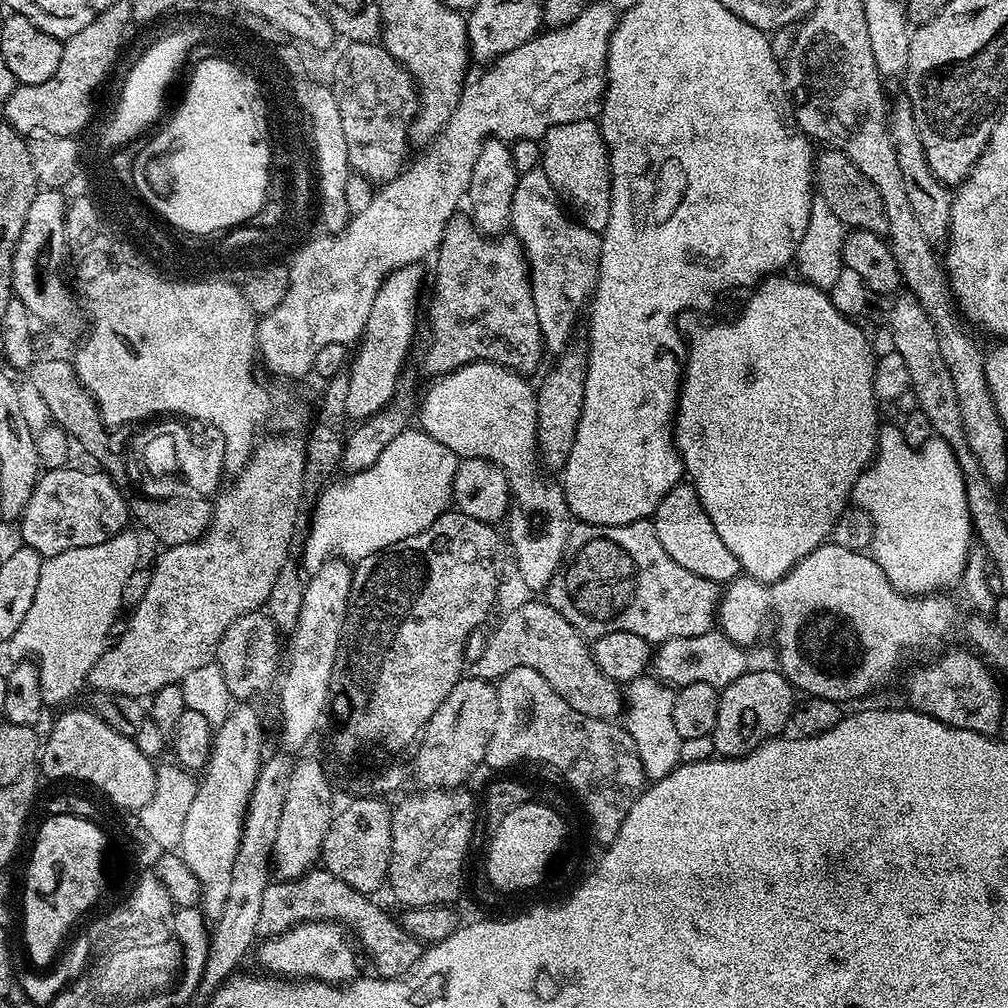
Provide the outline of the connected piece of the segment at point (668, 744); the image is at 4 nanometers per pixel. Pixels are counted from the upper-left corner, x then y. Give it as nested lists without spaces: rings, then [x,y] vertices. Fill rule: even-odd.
[[[648,674],[632,680],[624,692],[625,710],[622,724],[634,738],[635,748],[643,762],[645,777],[649,781],[661,780],[666,774],[673,772],[682,760],[682,741],[677,728],[674,727],[675,697],[676,692],[669,685]]]

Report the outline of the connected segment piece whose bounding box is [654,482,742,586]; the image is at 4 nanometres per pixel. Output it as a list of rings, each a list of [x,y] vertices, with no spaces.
[[[681,482],[668,491],[666,498],[662,498],[662,502],[656,508],[654,523],[658,542],[662,542],[666,554],[670,554],[670,558],[674,558],[678,566],[686,566],[690,574],[698,574],[721,586],[731,584],[741,575],[742,569],[738,558],[730,554],[726,542],[722,542],[718,535],[718,530],[714,530],[714,522],[710,522],[691,483]]]

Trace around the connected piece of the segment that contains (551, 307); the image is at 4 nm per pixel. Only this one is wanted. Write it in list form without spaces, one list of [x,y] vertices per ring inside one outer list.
[[[543,167],[517,175],[510,232],[520,241],[528,259],[534,310],[538,314],[545,349],[552,354],[566,352],[573,343],[580,311],[583,308],[585,311],[596,291],[600,277],[601,233],[586,230],[586,226],[569,215],[554,186],[550,186],[550,178],[546,178]]]

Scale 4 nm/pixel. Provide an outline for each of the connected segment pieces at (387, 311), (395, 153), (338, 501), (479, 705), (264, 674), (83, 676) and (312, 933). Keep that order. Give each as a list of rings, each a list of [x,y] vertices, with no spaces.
[[[407,264],[394,270],[384,279],[382,286],[378,286],[378,294],[374,294],[370,318],[366,318],[364,334],[358,341],[357,352],[354,352],[350,364],[345,417],[352,419],[353,416],[353,421],[360,422],[382,411],[393,400],[400,375],[409,363],[408,351],[412,348],[412,339],[416,336],[416,303],[420,300],[420,287],[424,284],[422,269],[420,264]]]
[[[352,42],[347,47],[332,68],[330,87],[338,102],[338,114],[342,114],[342,131],[346,133],[348,163],[353,173],[365,176],[373,185],[383,186],[400,175],[406,167],[412,120],[420,108],[420,93],[412,75],[384,49],[383,43]]]
[[[407,427],[386,446],[372,466],[345,475],[345,480],[333,479],[316,497],[316,513],[311,513],[310,516],[310,527],[302,557],[303,567],[313,574],[333,558],[359,562],[429,528],[443,512],[449,511],[453,503],[452,487],[457,463],[458,457],[442,442],[434,442],[434,438],[427,436],[419,427]]]
[[[473,676],[461,677],[446,696],[446,701],[431,715],[417,743],[414,776],[419,787],[461,787],[466,784],[470,774],[483,765],[498,722],[499,696],[499,689],[491,681]]]
[[[263,611],[251,612],[236,618],[227,627],[216,647],[215,663],[222,670],[226,686],[232,699],[238,702],[252,702],[277,683],[280,668],[280,633],[275,624]]]
[[[125,530],[98,546],[66,550],[66,554],[47,557],[41,563],[38,590],[34,590],[34,602],[30,602],[30,610],[26,618],[22,618],[22,626],[14,630],[14,638],[8,641],[6,648],[7,651],[12,651],[16,658],[31,658],[34,661],[40,671],[45,705],[64,704],[86,688],[90,670],[94,670],[94,662],[98,662],[104,649],[109,647],[110,637],[113,635],[112,627],[116,624],[116,615],[120,612],[120,603],[124,600],[128,579],[135,574],[139,560],[140,540],[132,530]]]
[[[333,921],[299,924],[286,930],[281,936],[265,939],[261,944],[264,945],[260,948],[260,964],[265,973],[275,974],[280,978],[323,980],[326,984],[338,985],[357,979],[357,949],[349,933]]]

